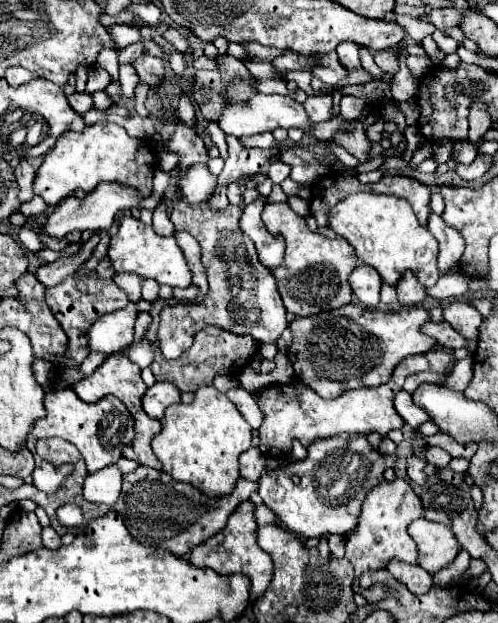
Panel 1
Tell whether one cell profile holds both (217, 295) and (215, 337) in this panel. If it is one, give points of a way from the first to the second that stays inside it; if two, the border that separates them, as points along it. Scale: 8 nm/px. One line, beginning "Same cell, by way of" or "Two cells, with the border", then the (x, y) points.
Two cells, with the border (181, 356), (188, 348), (192, 347), (195, 335), (206, 326), (219, 326), (224, 330), (239, 335), (247, 334), (255, 340)

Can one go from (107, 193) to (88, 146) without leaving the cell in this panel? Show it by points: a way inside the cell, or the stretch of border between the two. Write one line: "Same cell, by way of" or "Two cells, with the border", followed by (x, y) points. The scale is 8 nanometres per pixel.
Two cells, with the border (88, 192), (94, 191), (95, 187), (98, 187), (99, 183), (121, 183), (122, 186), (134, 187), (143, 199)

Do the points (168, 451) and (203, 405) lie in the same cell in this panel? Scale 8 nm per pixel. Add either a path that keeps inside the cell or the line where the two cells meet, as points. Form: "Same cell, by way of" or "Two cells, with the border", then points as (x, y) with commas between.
Same cell, by way of (195, 431)

